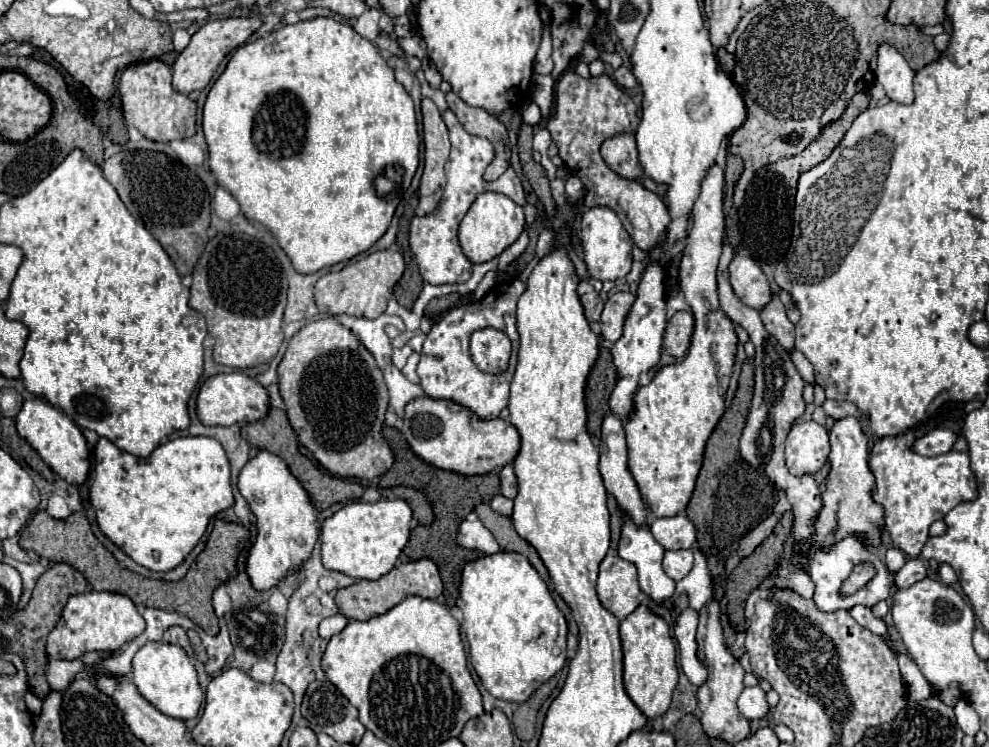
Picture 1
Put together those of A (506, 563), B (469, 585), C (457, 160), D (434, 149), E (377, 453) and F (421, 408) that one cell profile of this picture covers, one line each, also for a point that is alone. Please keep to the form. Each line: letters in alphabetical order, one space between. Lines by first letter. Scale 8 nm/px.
A B
C
D
E
F

